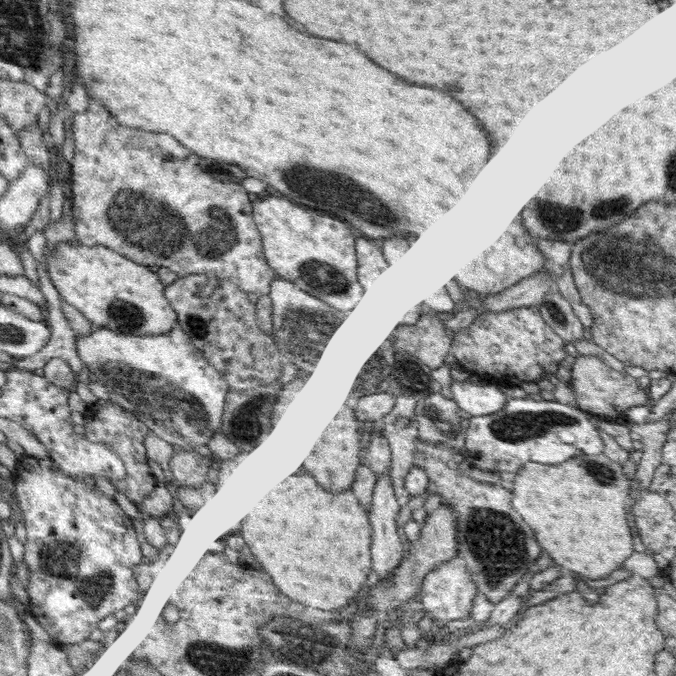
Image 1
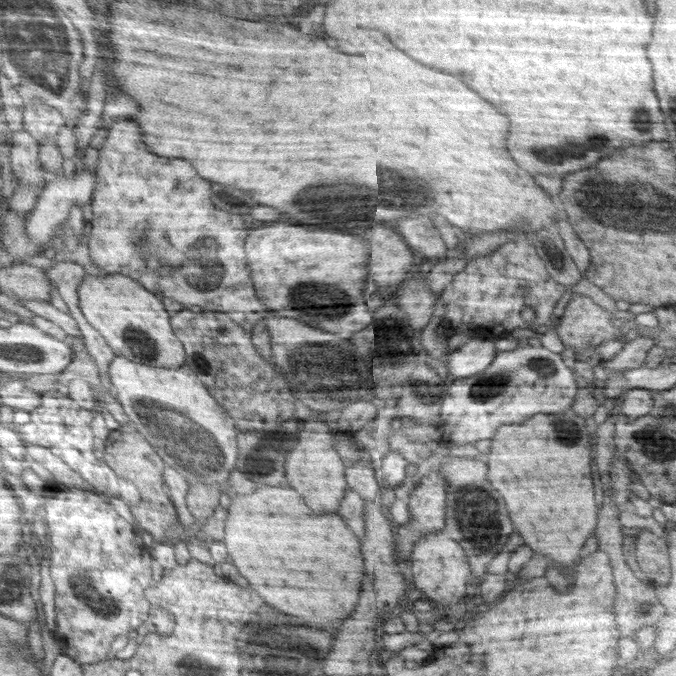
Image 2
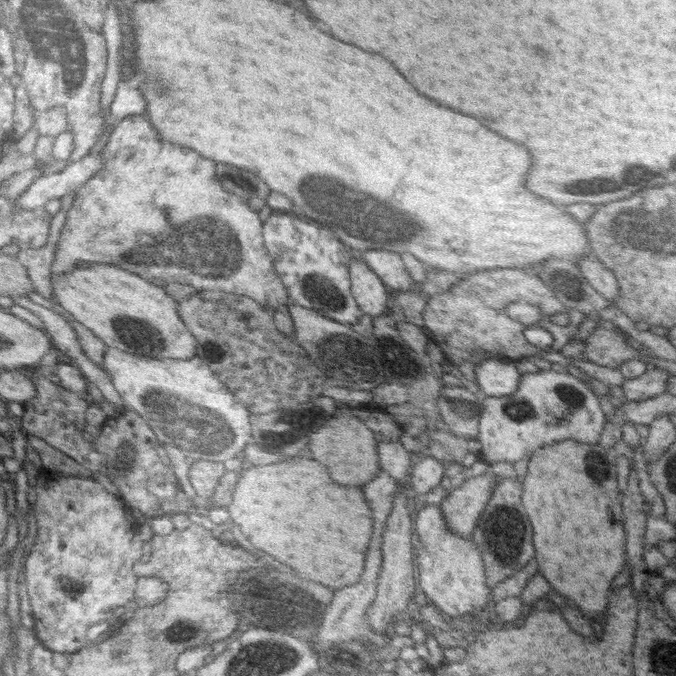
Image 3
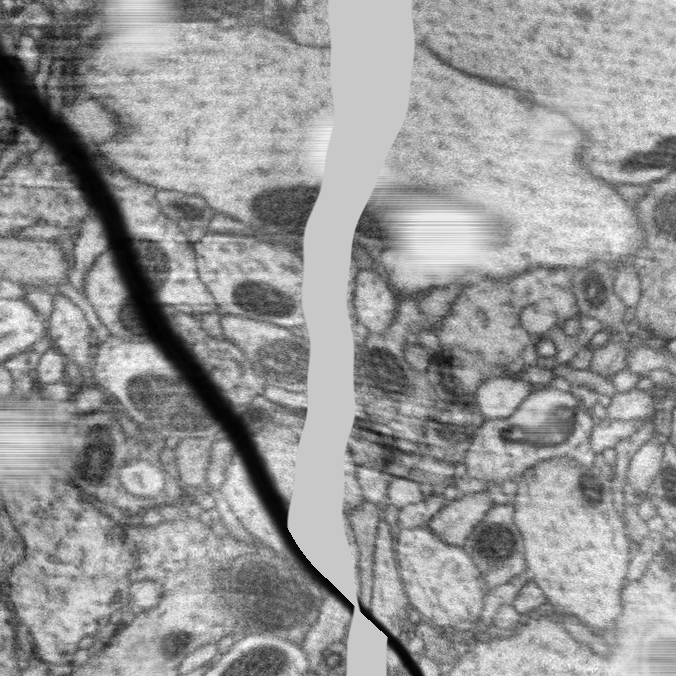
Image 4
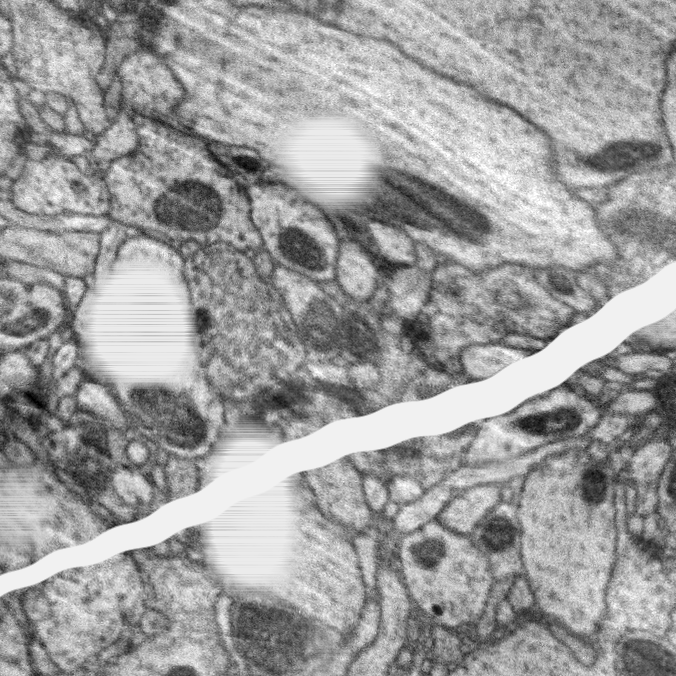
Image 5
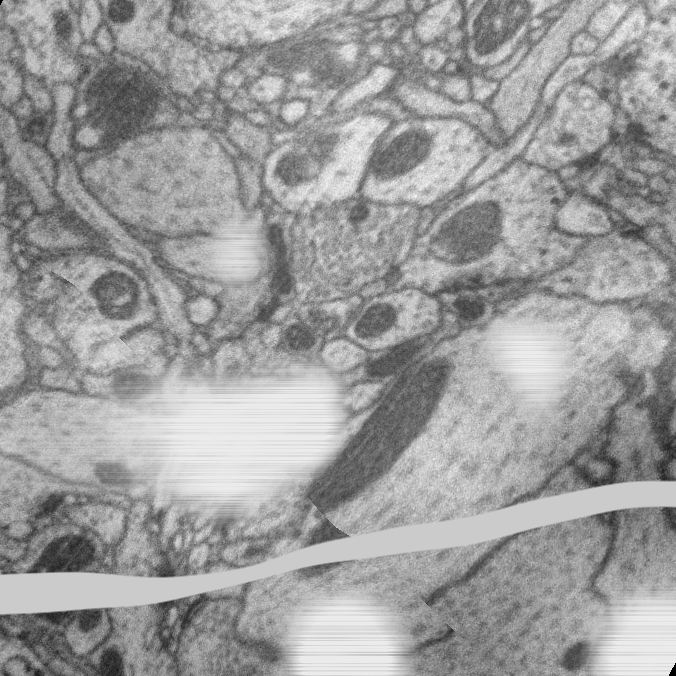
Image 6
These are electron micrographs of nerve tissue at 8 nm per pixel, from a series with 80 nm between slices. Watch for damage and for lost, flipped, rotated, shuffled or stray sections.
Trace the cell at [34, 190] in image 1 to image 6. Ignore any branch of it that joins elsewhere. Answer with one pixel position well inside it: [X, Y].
[580, 215]

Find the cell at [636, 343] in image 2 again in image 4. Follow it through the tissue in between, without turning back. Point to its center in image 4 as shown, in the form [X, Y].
[632, 404]

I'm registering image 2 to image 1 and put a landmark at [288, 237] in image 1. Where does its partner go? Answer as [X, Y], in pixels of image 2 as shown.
[280, 262]

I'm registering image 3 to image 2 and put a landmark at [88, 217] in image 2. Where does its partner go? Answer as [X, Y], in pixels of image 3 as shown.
[65, 207]

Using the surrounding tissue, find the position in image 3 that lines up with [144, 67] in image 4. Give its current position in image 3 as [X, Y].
[198, 32]

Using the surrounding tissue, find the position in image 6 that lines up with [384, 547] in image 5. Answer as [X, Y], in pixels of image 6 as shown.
[143, 261]

